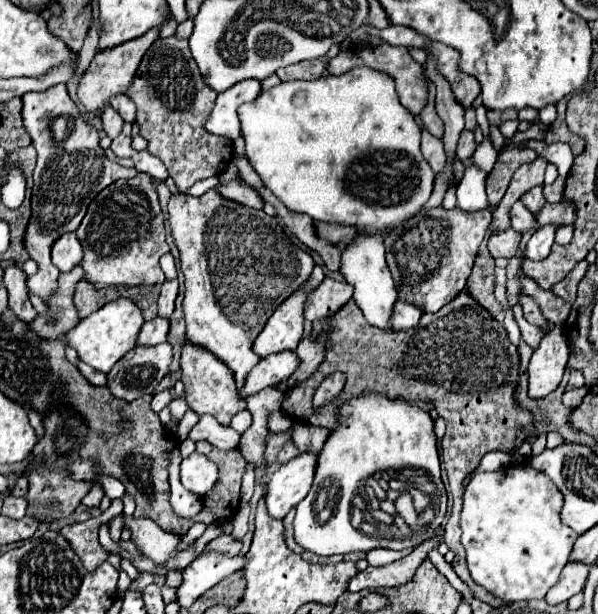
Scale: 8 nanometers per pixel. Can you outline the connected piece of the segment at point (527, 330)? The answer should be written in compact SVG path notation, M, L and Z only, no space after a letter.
M513 306L513 316L515 316L517 324L519 324L521 338L523 338L531 348L537 348L539 342L541 342L541 338L543 338L543 334L539 334L539 328L537 328L537 326L531 326L531 324L523 318L523 310L519 310L517 306Z

